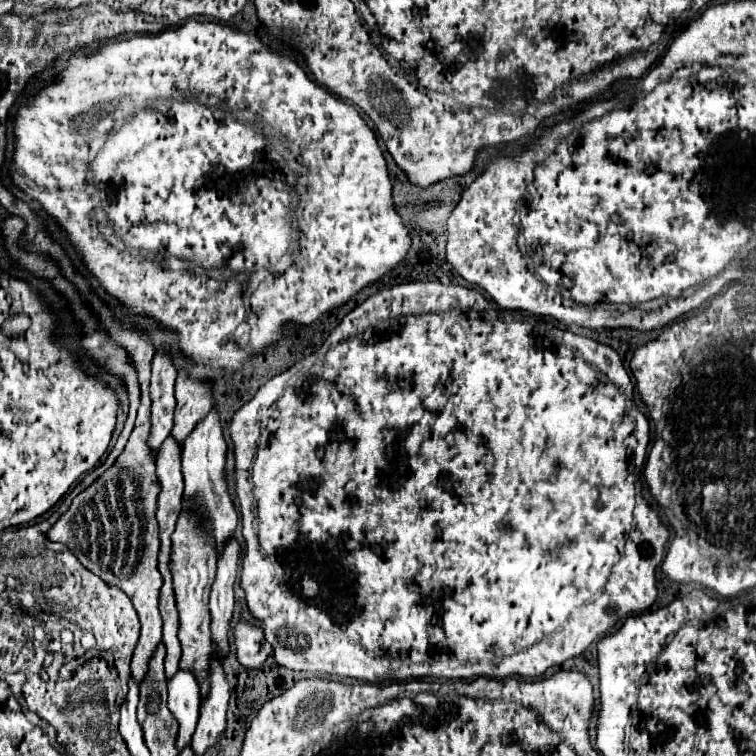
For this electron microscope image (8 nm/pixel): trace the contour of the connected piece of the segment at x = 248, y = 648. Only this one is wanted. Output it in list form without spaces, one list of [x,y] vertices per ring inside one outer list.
[[[237,624],[235,628],[235,648],[237,648],[237,660],[245,668],[261,668],[271,654],[269,642],[265,640],[259,626],[251,624]]]

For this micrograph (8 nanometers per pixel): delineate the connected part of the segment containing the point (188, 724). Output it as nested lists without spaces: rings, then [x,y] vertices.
[[[177,672],[173,680],[169,680],[167,688],[169,688],[167,708],[171,716],[179,722],[175,746],[181,752],[183,748],[189,746],[189,740],[195,732],[201,700],[197,700],[197,684],[193,684],[193,676],[189,676],[189,672]]]

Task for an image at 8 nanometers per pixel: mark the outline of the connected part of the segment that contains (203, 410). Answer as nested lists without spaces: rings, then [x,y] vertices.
[[[179,370],[175,384],[175,426],[171,430],[173,440],[183,444],[193,428],[211,412],[213,394],[207,382],[191,380],[183,370]]]

